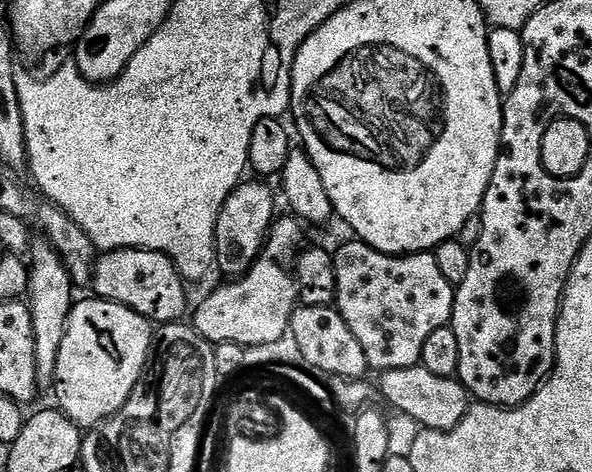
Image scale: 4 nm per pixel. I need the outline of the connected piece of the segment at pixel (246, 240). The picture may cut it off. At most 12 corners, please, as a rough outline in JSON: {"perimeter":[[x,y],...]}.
{"perimeter":[[243,181],[215,225],[215,267],[243,277],[275,222],[268,182]]}

